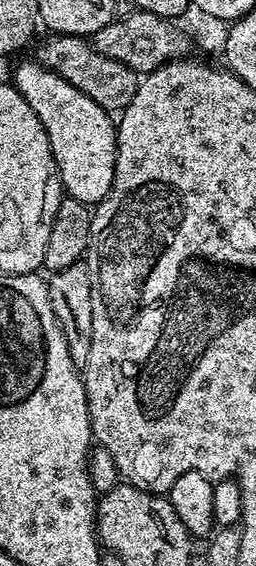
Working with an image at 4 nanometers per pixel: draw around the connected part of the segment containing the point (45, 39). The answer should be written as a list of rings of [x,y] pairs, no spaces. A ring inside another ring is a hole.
[[[39,30],[33,39],[28,41],[24,52],[43,74],[51,75],[66,89],[76,93],[78,97],[84,97],[92,105],[96,105],[101,111],[118,113],[130,104],[136,90],[135,76],[108,61],[98,51],[97,44],[90,39],[80,37],[68,37],[59,31]]]

